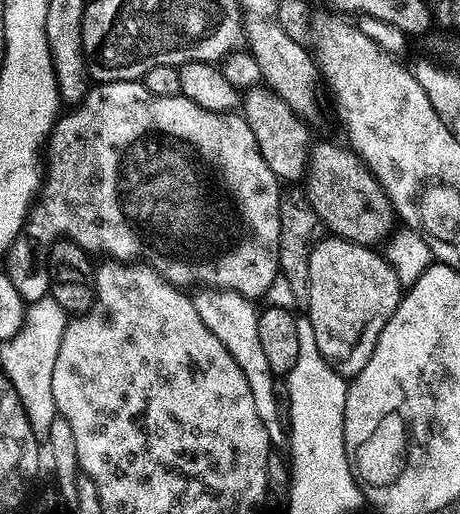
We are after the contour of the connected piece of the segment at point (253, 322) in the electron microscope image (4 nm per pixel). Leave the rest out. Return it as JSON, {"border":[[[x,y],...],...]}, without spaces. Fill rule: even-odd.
{"border":[[[200,290],[195,293],[194,303],[198,310],[198,318],[206,322],[206,330],[226,346],[230,358],[238,362],[238,370],[246,374],[246,382],[250,382],[250,394],[254,394],[254,407],[258,409],[258,418],[262,418],[262,426],[266,426],[268,436],[273,445],[280,446],[286,440],[286,424],[282,419],[282,408],[276,405],[277,377],[272,375],[270,362],[266,362],[266,354],[262,350],[262,342],[258,339],[258,308],[251,299],[240,296],[236,292],[223,290]]]}

